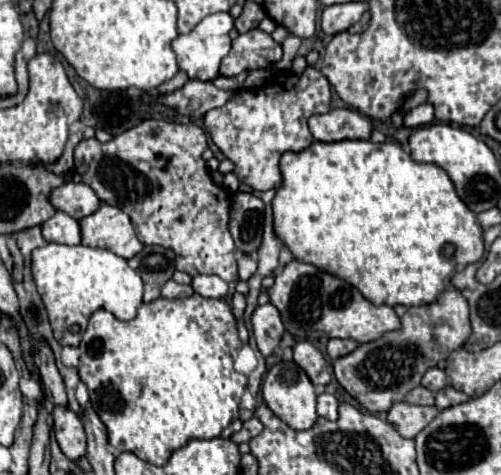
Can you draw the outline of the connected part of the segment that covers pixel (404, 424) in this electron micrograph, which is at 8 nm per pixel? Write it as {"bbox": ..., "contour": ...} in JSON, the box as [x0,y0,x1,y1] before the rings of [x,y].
{"bbox":[388,403,438,439],"contour":[[[396,403],[388,411],[388,421],[394,425],[394,429],[402,437],[414,439],[436,417],[436,413],[438,413],[436,407],[420,407],[420,405]]]}

